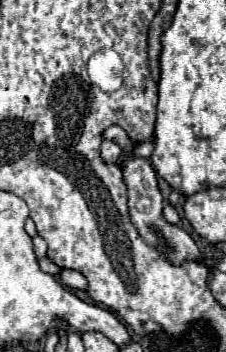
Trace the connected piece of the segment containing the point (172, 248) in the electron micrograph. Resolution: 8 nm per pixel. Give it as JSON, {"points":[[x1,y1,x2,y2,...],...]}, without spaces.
{"points":[[112,125,104,131,102,135,104,139,108,141,114,141,116,145,120,145,122,153,128,155,128,159,120,165,122,167,122,175,124,175,124,183,128,187,128,209,130,209,130,219,134,223,134,227,138,229,140,237,154,249,160,251,162,257,166,257,172,265,182,265,186,261,200,261,202,259,202,251,198,249,198,245,194,243,194,239,182,229,182,227,176,227,176,225,170,225,164,215,162,215,162,193,158,189,158,179,156,179,156,171,150,163,150,159,144,159,144,157,136,157,134,155,134,147,136,143,128,137,128,133,118,127,118,125]]}

